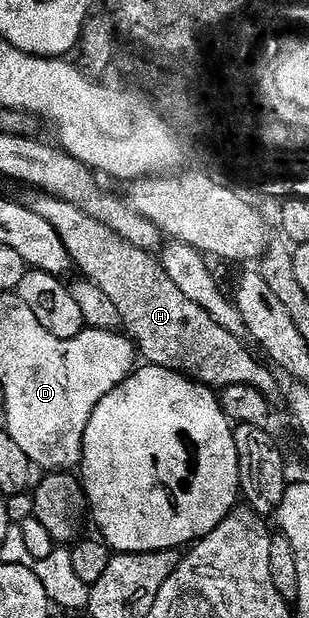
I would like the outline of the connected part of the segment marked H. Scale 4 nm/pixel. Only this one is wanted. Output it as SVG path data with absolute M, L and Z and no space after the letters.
M27 191L27 194L21 197L21 204L29 211L33 211L33 215L41 215L41 219L45 219L49 227L53 227L53 231L61 235L61 243L65 243L65 251L69 251L72 266L76 270L80 269L83 272L80 274L86 280L92 281L105 295L109 295L111 302L117 307L126 336L134 341L135 348L144 362L157 367L165 367L169 371L183 373L192 381L210 385L216 391L222 391L234 385L248 385L266 395L273 394L274 389L276 392L277 381L275 385L275 377L271 374L272 366L267 363L262 365L243 346L244 338L225 331L225 327L217 323L217 319L213 319L209 311L203 311L197 303L193 303L193 299L187 299L184 292L177 287L177 283L169 279L169 275L163 270L160 258L154 252L141 247L133 247L133 243L121 239L117 231L93 219L93 215L81 211L81 207L60 197L53 197L50 193Z

